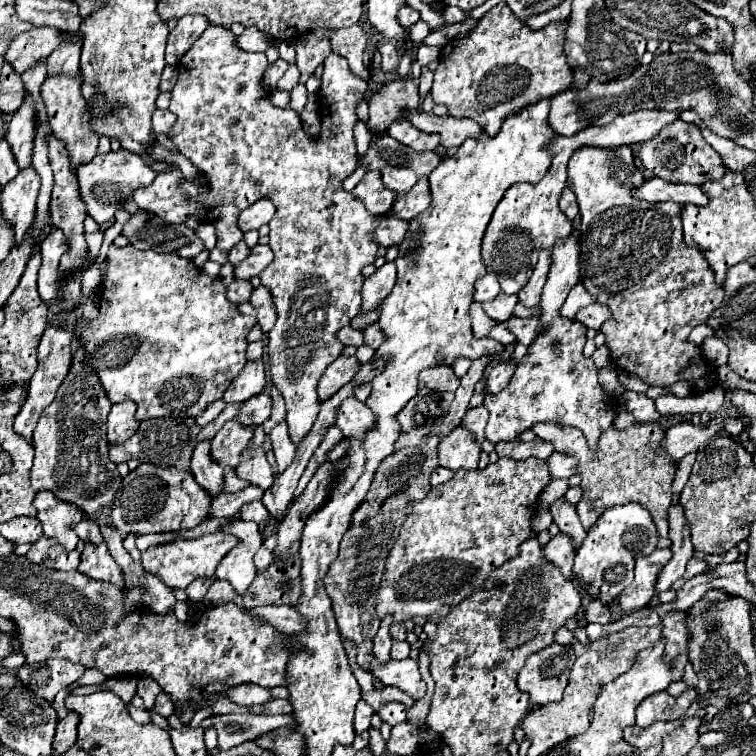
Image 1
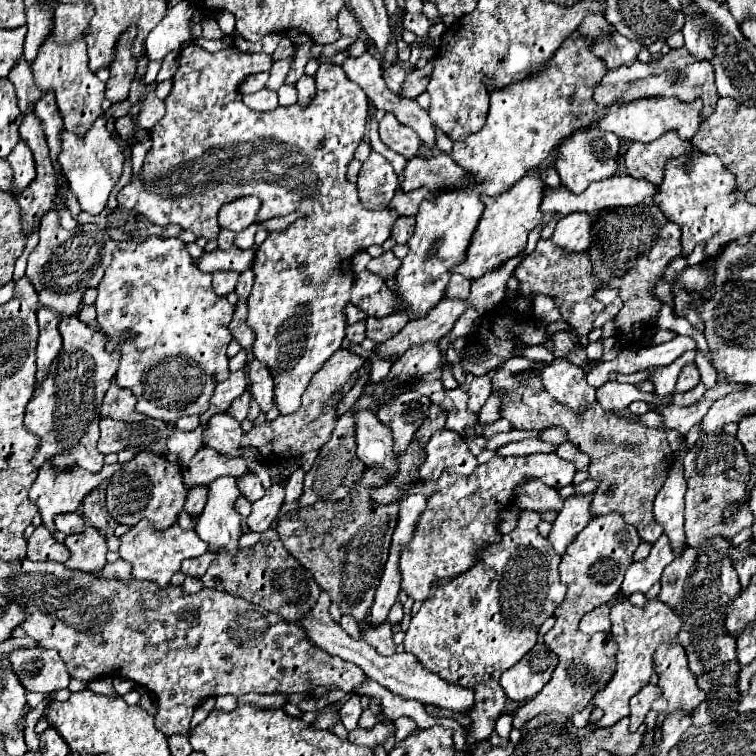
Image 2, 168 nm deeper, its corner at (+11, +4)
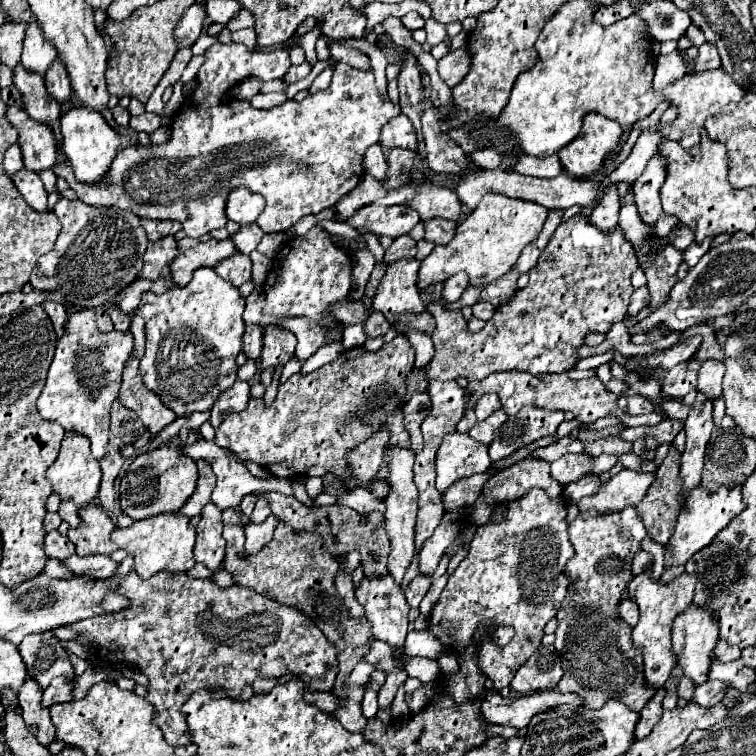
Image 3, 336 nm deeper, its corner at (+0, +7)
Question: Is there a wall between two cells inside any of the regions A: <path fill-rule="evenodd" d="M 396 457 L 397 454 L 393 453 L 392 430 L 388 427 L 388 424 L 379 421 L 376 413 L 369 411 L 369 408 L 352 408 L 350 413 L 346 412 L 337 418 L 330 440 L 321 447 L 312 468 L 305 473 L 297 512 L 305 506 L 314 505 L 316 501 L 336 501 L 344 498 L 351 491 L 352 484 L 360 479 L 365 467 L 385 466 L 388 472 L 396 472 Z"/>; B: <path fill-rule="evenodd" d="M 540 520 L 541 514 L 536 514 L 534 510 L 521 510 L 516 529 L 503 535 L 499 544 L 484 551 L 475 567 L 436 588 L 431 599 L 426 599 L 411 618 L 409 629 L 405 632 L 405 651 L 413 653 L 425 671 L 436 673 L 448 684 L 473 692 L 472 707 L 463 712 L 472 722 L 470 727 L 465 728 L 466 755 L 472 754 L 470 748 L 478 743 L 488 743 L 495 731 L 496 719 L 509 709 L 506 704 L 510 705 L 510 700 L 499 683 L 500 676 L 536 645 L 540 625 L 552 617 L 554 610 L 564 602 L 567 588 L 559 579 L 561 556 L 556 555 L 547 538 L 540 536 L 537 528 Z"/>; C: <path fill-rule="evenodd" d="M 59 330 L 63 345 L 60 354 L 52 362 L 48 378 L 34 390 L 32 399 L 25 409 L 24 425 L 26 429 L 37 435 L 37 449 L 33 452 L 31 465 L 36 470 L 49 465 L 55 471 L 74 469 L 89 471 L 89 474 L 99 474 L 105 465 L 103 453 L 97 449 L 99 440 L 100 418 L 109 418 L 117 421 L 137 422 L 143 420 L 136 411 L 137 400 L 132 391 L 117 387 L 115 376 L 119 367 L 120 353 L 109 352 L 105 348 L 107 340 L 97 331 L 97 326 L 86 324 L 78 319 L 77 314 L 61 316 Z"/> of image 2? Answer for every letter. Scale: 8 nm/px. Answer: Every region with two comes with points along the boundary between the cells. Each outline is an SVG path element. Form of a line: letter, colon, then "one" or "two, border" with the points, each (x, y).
A: two, border (350, 413), (355, 455), (365, 466)
B: one
C: two, border (113, 380), (103, 394), (100, 404), (101, 417)

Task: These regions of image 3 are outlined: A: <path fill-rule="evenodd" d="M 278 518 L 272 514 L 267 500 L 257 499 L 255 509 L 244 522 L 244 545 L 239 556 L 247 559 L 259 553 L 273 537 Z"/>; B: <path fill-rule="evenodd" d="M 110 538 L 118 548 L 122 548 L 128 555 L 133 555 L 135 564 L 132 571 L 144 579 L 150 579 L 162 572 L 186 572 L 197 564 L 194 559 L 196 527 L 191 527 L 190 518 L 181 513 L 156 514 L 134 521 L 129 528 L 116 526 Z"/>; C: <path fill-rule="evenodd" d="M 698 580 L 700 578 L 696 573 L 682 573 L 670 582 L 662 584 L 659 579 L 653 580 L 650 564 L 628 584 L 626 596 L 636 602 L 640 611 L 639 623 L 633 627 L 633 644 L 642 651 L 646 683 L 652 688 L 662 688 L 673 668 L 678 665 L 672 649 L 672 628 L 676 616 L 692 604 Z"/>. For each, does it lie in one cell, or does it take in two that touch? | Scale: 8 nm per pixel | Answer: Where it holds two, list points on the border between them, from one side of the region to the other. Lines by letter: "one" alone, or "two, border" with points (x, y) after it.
A: two, border (271, 514), (258, 524), (246, 521)
B: one
C: one

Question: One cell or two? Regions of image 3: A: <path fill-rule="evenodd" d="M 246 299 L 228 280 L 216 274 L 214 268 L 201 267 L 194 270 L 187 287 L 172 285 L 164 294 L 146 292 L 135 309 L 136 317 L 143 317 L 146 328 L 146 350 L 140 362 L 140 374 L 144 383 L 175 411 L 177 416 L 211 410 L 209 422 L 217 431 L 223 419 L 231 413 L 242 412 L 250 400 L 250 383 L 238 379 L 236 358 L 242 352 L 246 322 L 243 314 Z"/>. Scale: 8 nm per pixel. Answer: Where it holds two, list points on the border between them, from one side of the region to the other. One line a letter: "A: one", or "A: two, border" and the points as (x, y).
A: two, border (237, 378), (217, 397), (210, 408)

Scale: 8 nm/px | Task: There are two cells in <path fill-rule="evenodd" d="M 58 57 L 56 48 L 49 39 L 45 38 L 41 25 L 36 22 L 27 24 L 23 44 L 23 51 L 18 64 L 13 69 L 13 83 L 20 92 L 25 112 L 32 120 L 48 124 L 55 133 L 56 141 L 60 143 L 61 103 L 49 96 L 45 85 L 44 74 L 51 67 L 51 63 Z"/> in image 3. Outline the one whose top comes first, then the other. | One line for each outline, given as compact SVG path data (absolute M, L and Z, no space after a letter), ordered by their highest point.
M36 22L27 24L20 58L23 67L44 75L57 57L56 48L49 39L45 38L41 25Z
M19 61L13 69L13 83L20 92L25 112L32 120L48 124L60 143L61 103L49 96L45 77L38 72L31 72Z

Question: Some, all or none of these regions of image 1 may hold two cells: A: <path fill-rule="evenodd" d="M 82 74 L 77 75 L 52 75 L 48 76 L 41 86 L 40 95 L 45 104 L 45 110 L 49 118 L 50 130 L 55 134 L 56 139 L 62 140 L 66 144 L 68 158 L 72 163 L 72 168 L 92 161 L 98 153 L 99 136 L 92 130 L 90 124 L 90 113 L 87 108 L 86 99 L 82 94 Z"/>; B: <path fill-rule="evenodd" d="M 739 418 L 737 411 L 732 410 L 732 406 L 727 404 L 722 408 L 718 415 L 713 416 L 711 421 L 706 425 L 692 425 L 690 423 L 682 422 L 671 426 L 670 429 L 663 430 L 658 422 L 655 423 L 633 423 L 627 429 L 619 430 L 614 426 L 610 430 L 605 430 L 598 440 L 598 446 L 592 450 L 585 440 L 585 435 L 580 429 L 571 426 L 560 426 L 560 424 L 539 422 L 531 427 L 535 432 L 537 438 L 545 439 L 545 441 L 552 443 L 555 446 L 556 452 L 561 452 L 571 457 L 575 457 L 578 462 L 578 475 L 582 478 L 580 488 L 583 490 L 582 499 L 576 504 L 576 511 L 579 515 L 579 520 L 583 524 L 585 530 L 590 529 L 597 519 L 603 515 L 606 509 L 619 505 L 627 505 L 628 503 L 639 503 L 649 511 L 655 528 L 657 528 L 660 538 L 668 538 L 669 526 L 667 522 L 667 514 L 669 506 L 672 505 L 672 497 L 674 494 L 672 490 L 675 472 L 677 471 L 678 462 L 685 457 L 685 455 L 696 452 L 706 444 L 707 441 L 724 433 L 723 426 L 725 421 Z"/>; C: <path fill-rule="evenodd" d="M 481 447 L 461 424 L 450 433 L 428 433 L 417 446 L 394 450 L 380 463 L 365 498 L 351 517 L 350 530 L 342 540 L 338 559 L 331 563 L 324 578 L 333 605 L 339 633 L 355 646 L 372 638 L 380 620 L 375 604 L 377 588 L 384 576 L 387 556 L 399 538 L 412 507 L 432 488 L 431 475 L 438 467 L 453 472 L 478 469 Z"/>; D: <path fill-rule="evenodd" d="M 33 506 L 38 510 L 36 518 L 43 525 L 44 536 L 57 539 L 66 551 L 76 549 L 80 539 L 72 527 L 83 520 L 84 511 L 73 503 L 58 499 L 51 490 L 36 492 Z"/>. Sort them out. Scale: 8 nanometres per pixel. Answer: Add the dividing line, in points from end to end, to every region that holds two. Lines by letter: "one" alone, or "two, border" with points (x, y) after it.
A: one
B: two, border (665, 431), (659, 446), (677, 462)
C: two, border (448, 433), (436, 447), (438, 466)
D: one

